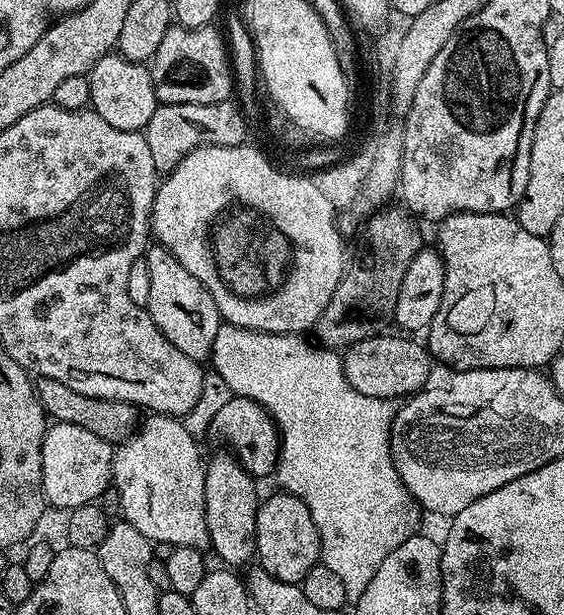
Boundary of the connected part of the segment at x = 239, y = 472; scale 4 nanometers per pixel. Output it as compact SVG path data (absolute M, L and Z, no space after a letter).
M234 453L215 454L205 465L205 520L209 528L209 546L220 558L220 563L239 568L242 562L250 563L255 554L255 521L261 494L255 491L256 479L247 473Z

